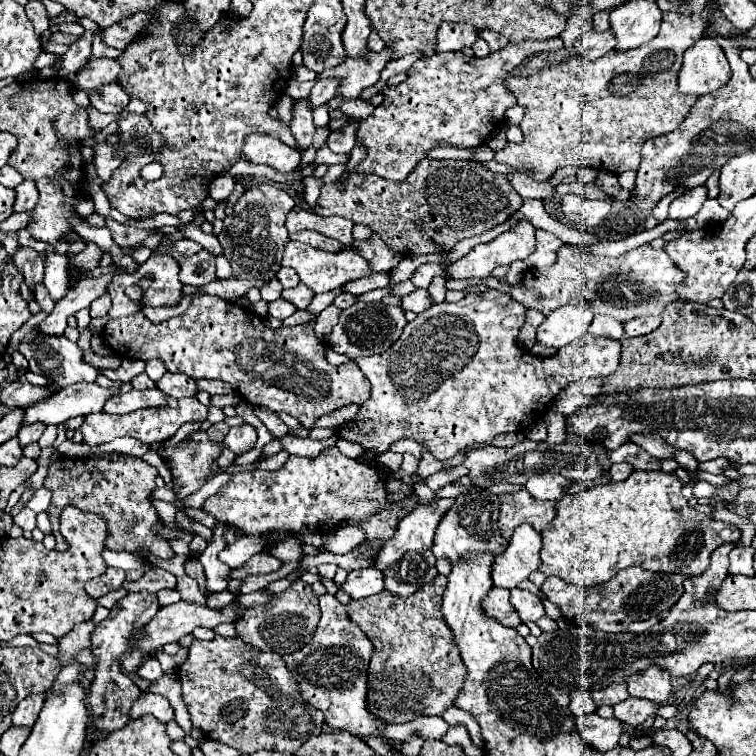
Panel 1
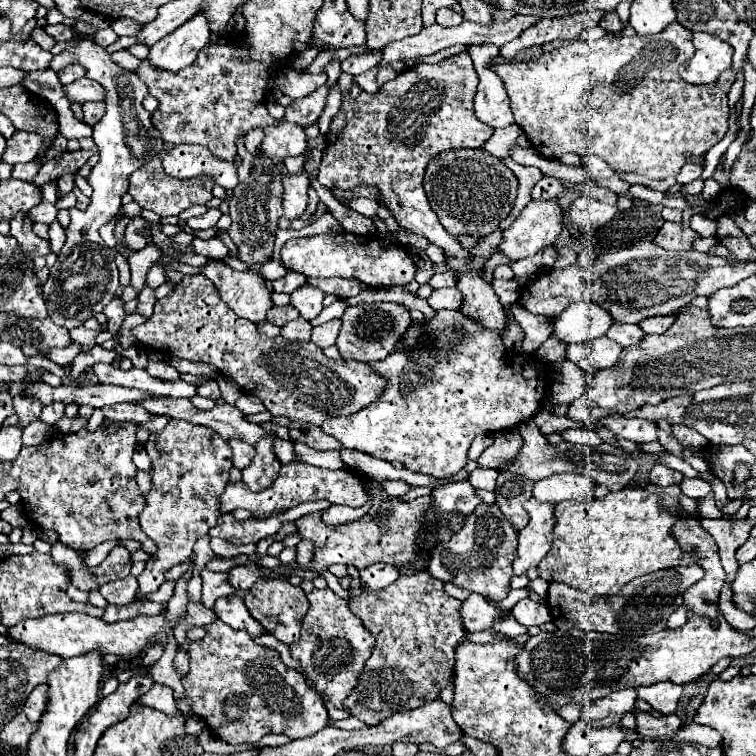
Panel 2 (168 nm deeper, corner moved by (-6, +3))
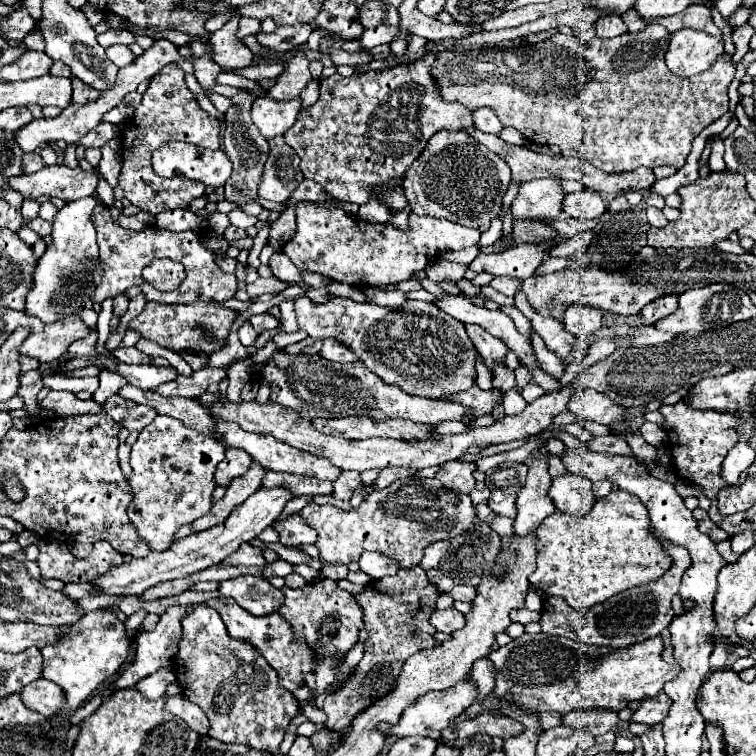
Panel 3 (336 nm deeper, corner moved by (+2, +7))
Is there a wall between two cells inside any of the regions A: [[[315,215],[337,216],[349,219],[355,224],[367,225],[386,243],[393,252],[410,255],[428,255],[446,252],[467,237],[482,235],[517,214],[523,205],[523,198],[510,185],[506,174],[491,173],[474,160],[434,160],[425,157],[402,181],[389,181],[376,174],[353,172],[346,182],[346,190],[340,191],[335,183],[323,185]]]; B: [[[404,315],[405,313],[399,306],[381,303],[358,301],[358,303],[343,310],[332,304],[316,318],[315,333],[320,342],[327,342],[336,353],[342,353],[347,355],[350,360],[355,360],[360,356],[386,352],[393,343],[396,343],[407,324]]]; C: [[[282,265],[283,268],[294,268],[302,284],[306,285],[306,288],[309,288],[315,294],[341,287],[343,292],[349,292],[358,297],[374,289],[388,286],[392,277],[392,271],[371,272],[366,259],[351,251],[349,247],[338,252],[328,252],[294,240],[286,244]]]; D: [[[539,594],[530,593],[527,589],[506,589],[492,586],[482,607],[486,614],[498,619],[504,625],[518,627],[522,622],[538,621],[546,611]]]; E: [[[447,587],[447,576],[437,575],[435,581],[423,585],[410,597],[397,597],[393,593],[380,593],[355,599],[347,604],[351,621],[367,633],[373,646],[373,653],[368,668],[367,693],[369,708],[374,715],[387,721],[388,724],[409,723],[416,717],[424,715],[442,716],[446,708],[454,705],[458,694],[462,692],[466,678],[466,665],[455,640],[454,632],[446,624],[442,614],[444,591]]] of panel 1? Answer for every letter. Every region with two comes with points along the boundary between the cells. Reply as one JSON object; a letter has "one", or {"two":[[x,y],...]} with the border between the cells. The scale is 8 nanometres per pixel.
{"A":"one","B":{"two":[[342,310],[335,325],[329,332],[327,342]]},"C":{"two":[[371,273],[345,282],[340,286]]},"D":{"two":[[511,590],[509,600],[522,621]]},"E":"one"}

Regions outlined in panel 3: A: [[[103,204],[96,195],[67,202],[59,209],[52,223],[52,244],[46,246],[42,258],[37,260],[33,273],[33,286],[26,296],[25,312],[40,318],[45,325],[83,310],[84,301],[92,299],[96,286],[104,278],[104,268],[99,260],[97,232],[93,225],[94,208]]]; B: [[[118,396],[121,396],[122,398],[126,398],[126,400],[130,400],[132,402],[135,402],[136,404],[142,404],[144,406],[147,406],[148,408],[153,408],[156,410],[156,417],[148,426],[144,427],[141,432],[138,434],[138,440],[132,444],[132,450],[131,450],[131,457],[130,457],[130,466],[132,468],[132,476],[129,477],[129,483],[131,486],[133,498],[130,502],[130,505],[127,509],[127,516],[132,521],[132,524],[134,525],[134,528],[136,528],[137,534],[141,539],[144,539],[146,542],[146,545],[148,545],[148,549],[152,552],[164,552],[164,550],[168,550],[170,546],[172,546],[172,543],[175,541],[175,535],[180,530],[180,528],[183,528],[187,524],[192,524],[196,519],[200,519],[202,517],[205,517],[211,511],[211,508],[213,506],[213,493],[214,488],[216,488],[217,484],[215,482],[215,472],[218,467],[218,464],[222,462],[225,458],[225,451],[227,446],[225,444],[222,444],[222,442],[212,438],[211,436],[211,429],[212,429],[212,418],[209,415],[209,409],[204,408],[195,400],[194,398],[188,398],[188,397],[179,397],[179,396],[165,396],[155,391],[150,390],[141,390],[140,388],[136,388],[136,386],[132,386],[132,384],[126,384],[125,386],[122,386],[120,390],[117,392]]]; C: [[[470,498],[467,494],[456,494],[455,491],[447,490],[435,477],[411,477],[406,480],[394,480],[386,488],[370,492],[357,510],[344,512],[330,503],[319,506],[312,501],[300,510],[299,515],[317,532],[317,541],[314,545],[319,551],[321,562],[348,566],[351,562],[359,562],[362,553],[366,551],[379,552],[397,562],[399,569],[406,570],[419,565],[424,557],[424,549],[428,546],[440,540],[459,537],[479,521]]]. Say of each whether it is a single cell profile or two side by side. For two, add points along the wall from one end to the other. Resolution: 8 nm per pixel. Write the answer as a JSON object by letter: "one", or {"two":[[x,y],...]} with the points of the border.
{"A":"one","B":{"two":[[157,414],[172,415],[193,429],[210,435]]},"C":"one"}

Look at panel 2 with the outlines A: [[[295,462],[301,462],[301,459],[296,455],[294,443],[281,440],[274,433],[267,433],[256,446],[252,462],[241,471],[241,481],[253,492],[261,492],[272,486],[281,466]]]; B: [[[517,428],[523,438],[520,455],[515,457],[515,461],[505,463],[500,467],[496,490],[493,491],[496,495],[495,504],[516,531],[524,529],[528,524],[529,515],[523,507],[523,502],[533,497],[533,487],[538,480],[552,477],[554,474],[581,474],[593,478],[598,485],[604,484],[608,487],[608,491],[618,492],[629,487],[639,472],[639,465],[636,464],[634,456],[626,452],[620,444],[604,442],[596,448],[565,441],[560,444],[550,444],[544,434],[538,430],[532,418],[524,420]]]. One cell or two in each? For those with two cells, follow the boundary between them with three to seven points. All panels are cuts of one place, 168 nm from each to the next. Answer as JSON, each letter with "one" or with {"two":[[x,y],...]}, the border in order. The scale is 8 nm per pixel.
{"A":{"two":[[275,437],[272,440],[272,452],[281,465]]},"B":{"two":[[500,472],[507,469],[527,477],[534,483]]}}

